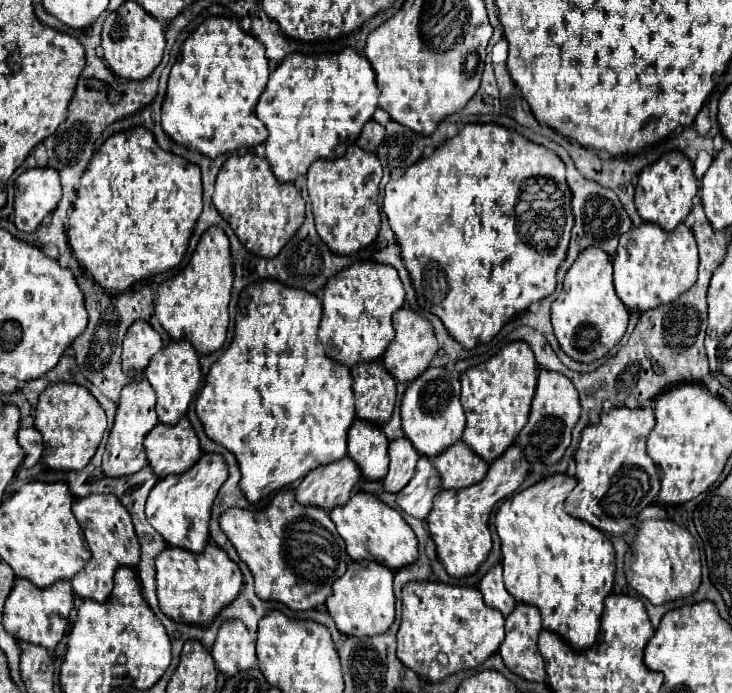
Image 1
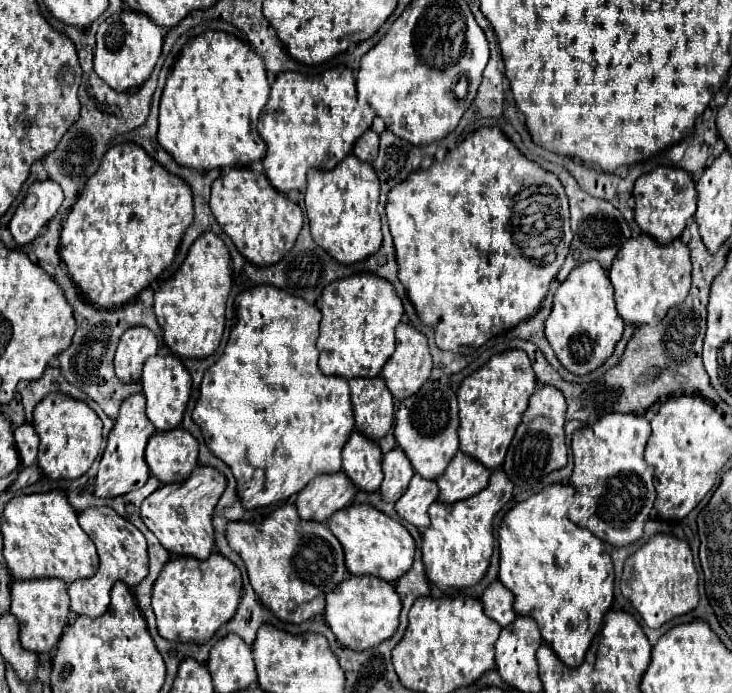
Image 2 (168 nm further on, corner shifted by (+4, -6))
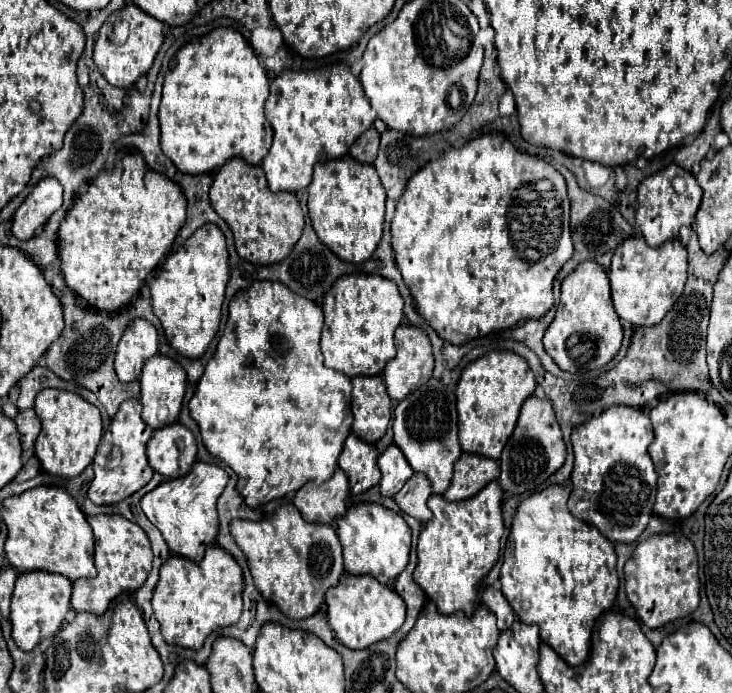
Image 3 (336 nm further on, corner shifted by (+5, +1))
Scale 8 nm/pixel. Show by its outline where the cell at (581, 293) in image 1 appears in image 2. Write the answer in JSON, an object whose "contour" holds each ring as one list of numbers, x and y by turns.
{"contour":[[581,263,559,285,553,297,553,309,547,319,545,335,557,359,575,375,587,375,611,357,617,341,623,335,623,319,615,307,615,295,607,271,599,263]]}

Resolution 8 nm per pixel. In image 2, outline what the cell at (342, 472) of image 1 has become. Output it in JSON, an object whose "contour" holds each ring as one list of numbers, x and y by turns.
{"contour":[[339,471,311,479,311,483,297,493,295,505,301,519,325,523,335,511,347,507,355,493,357,487,351,483,351,479,347,479,347,475,343,475,343,471]]}

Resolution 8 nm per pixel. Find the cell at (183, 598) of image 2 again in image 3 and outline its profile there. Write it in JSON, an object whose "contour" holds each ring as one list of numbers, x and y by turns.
{"contour":[[220,546,206,548,206,554,200,562,186,560,184,556,170,556,166,560,166,564,162,564,162,568,160,568,160,580,158,580,154,594,152,594,154,616,160,624,164,640,168,644,182,646,182,648,200,648,210,632,214,632,216,628,222,628,222,626,230,626,240,618,240,614,242,614,242,590,244,590,242,568,234,560,234,556]]}

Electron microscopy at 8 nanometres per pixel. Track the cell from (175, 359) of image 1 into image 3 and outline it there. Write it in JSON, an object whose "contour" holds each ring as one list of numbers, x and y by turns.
{"contour":[[156,354,150,360,146,360,146,364,142,368,140,390,142,390,142,396,140,396,142,420,154,430,158,430,158,428,165,425,174,424,178,420,182,400,184,400,184,392,186,392,186,372,172,358]]}

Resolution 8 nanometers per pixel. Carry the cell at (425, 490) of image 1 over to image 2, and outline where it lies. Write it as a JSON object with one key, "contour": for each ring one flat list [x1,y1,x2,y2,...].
{"contour":[[419,473,413,475,409,489,401,495,401,499,395,503,395,511,405,521,413,523,419,529,425,529,429,525,429,505,435,503,439,497,439,487,431,479,423,479]]}

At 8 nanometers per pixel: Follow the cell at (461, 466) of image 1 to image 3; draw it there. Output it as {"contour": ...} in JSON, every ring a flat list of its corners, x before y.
{"contour":[[462,454,454,466,454,478,444,492,446,500,466,500,478,494,486,484,498,480,498,462,478,454]]}

